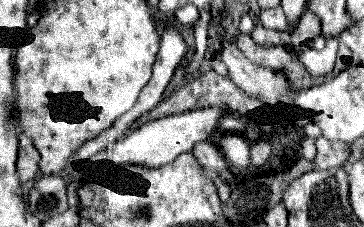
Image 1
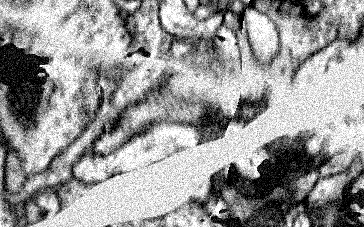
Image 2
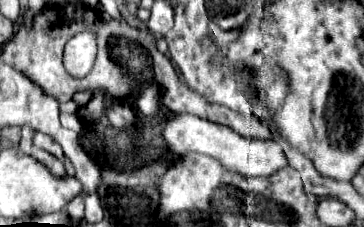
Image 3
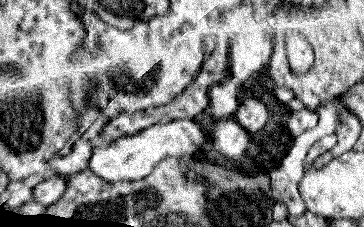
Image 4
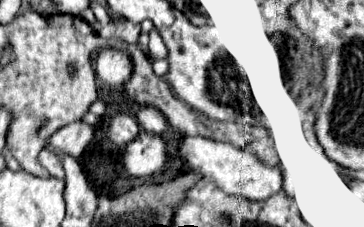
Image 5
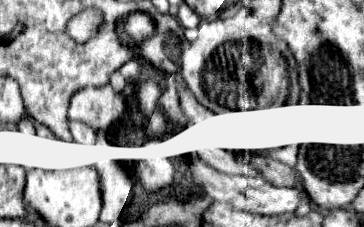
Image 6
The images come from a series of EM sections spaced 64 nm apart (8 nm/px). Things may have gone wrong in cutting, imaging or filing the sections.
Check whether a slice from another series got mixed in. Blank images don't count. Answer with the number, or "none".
none

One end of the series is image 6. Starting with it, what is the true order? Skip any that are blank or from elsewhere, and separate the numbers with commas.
6, 5, 4, 3, 2, 1

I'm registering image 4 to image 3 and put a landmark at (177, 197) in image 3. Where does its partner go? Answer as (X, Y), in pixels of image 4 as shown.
(200, 198)

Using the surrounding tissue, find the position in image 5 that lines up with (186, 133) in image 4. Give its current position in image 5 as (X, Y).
(185, 149)

